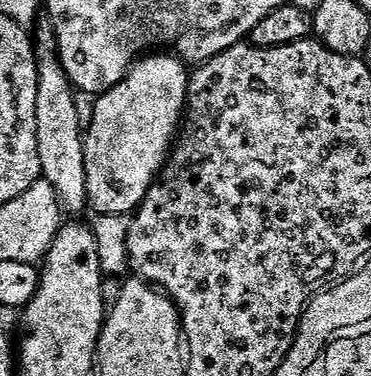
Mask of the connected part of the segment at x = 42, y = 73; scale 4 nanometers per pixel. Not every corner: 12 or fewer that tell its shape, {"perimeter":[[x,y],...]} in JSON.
{"perimeter":[[37,31],[37,137],[64,212],[87,211],[76,88]]}

